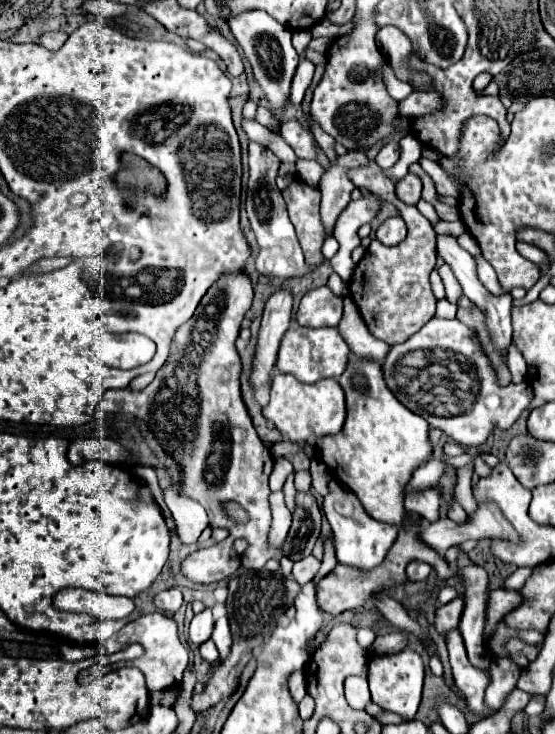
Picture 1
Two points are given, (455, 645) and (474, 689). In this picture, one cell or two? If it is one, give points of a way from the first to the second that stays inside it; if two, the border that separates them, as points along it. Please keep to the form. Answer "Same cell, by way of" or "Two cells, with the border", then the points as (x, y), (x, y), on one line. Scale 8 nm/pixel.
Same cell, by way of (465, 676)

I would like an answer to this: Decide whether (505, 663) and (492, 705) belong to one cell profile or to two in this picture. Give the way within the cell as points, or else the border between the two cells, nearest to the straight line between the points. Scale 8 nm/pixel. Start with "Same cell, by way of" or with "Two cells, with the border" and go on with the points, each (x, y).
Same cell, by way of (504, 685)

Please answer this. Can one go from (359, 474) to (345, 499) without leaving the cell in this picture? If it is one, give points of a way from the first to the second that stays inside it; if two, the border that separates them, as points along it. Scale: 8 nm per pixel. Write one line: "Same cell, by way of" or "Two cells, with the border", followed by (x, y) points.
Two cells, with the border (333, 477), (342, 482), (342, 484), (345, 484), (357, 495), (361, 505), (363, 505), (365, 511), (373, 519), (394, 525)

